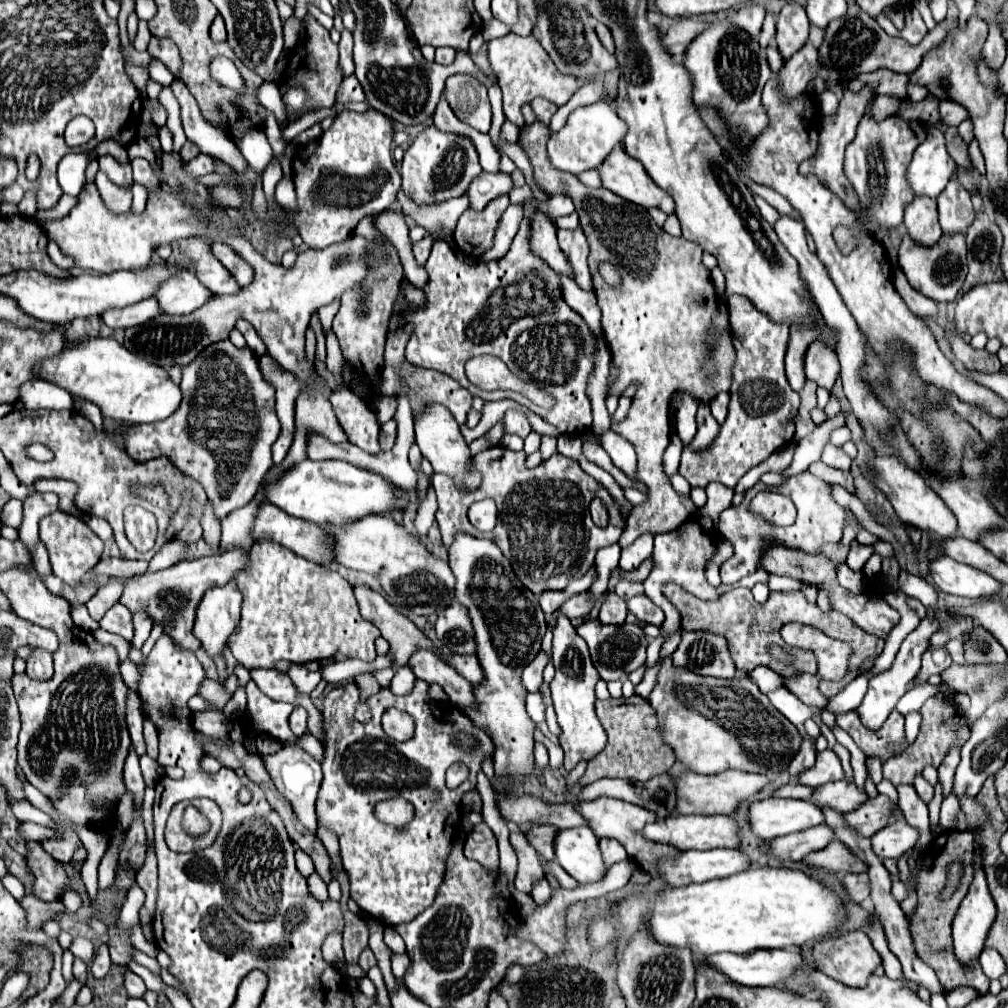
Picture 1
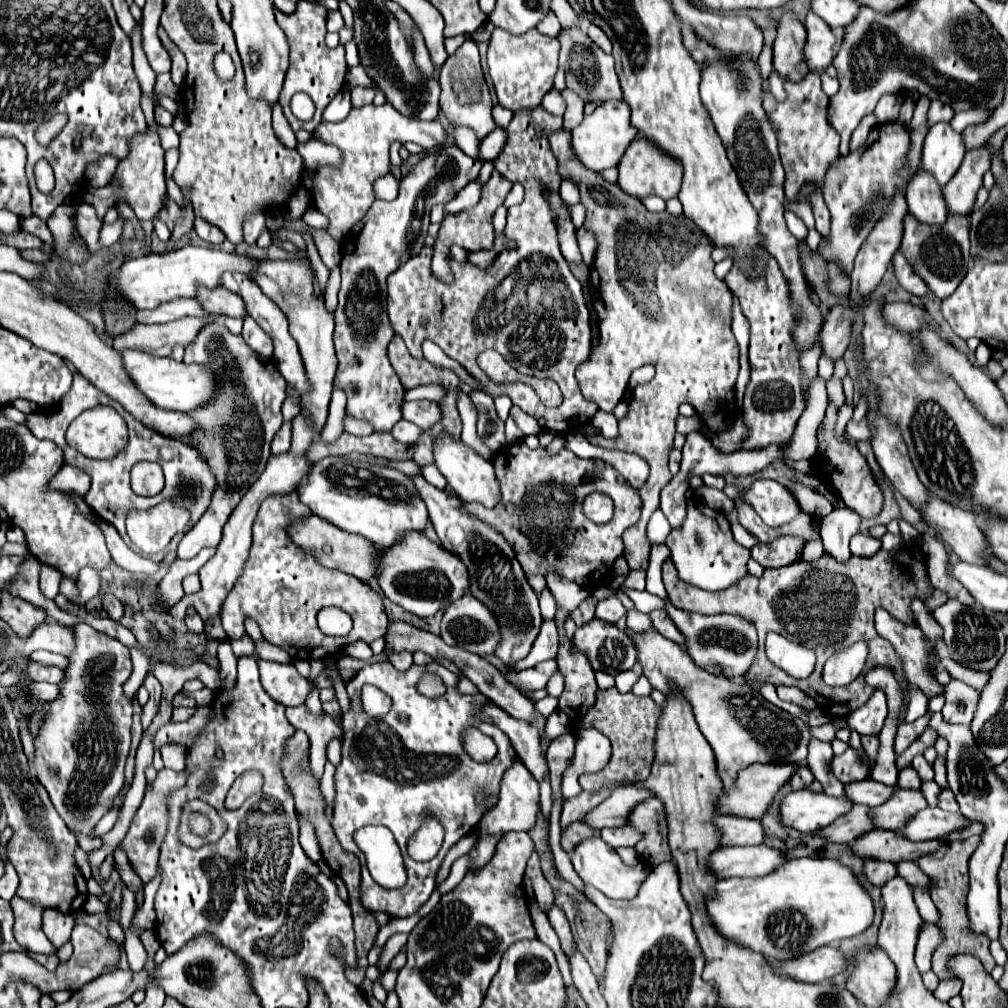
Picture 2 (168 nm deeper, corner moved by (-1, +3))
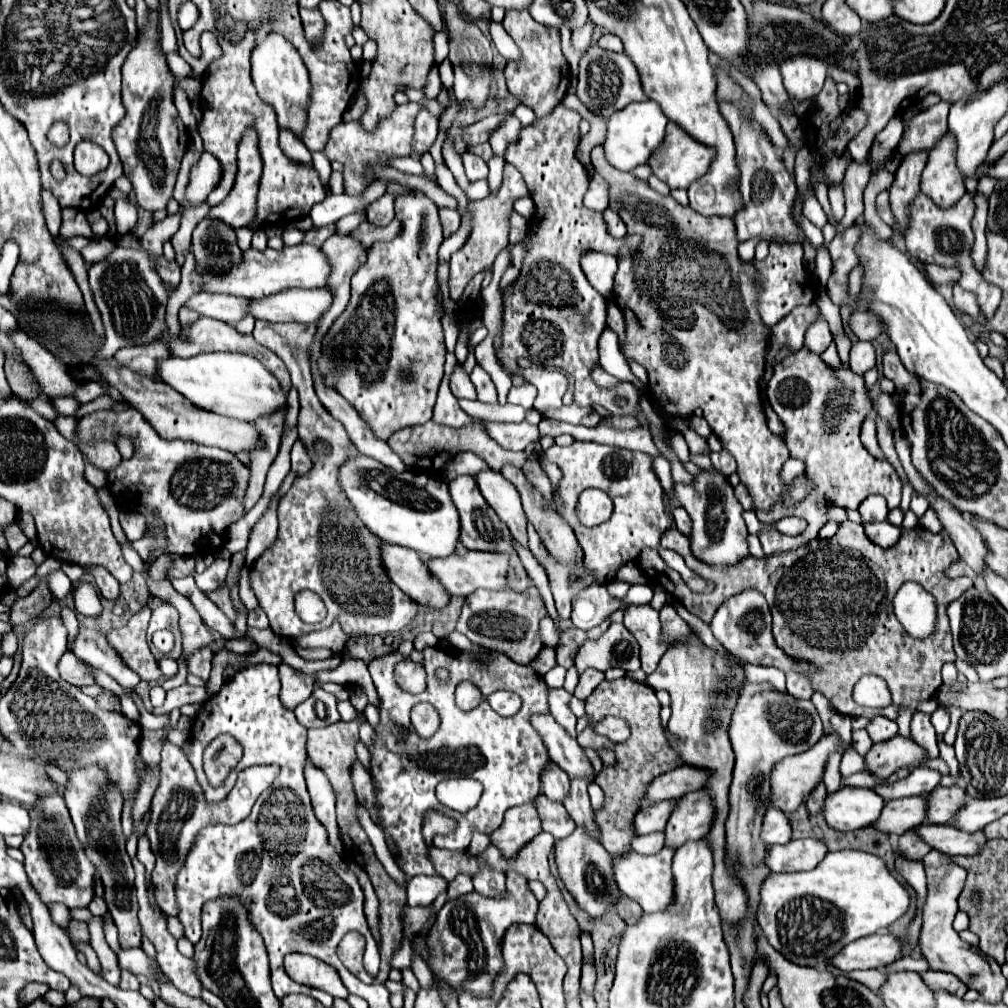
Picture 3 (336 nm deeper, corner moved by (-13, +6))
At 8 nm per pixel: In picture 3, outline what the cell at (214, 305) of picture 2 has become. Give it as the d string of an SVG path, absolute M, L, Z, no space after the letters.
M327 288L319 290L283 290L281 294L253 300L249 304L249 314L253 318L269 320L269 322L317 322L331 306L333 294Z

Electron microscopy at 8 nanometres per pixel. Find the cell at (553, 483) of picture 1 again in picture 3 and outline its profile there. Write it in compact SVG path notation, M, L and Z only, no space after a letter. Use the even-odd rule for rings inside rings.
M575 442L567 448L555 444L553 448L549 448L545 452L545 458L555 462L563 470L563 480L561 480L561 488L555 498L555 508L559 510L561 516L565 516L565 520L571 524L573 530L577 528L577 540L585 550L587 568L591 568L595 572L597 584L613 582L619 566L637 558L637 554L645 546L649 546L649 548L661 550L661 558L683 576L685 584L693 592L711 592L713 590L713 582L705 580L699 574L695 574L693 570L689 570L677 552L659 546L659 536L663 530L671 528L673 518L665 510L663 488L653 470L653 458L649 454L621 450L615 446L597 444L597 442ZM585 488L605 490L615 504L613 516L595 528L587 528L579 522L579 518L575 518L575 504L579 500L579 494Z

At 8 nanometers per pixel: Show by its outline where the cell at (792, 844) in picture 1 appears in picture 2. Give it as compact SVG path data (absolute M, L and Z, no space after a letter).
M853 805L849 813L843 817L837 817L827 829L821 829L819 835L827 837L827 841L839 841L839 843L851 843L861 833L867 833L873 829L869 819L869 807L865 805Z

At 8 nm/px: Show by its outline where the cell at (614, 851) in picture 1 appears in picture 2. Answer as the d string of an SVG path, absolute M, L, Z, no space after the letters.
M629 825L623 827L613 827L613 829L603 829L601 837L605 839L607 845L611 845L613 849L619 847L633 847L639 841L639 833L635 829L631 829Z

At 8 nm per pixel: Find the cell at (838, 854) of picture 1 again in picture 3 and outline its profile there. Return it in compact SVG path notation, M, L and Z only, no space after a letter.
M951 824L945 826L917 826L917 834L931 844L935 850L941 850L947 856L975 856L985 846L985 832L979 830L975 834L967 834L955 830Z

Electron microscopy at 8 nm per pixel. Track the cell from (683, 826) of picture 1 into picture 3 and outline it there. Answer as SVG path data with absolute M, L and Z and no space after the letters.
M769 808L763 820L763 830L761 830L761 838L767 844L787 844L791 840L791 822L789 816L783 814L781 810Z

